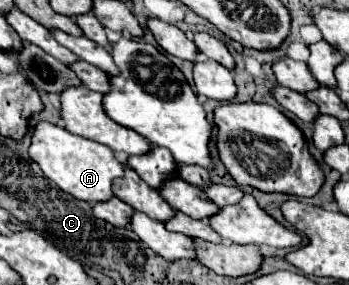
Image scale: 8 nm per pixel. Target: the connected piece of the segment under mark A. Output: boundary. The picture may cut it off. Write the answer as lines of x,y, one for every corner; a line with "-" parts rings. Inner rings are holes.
41,121
35,127
35,133
31,139
33,139
29,147
31,159
39,163
45,177
51,179
61,191
87,203
103,203
113,197
111,181
117,177
123,177
123,171
125,171
125,165
115,157
115,151
111,151
101,143
87,141
85,137
77,137
67,129
57,127
53,123
45,123
45,121

